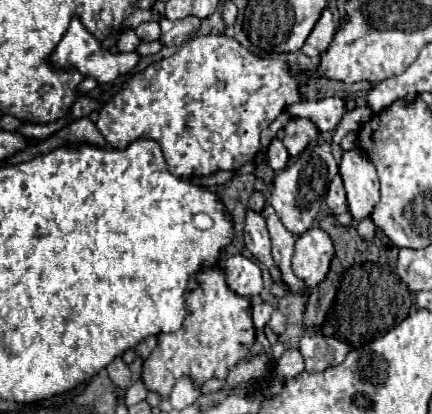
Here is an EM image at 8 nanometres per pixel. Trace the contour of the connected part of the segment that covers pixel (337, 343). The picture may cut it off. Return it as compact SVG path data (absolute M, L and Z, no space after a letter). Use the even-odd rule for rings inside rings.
M306 333L300 339L300 353L306 361L306 371L326 371L328 367L340 365L352 347L336 337L326 337L322 333Z

